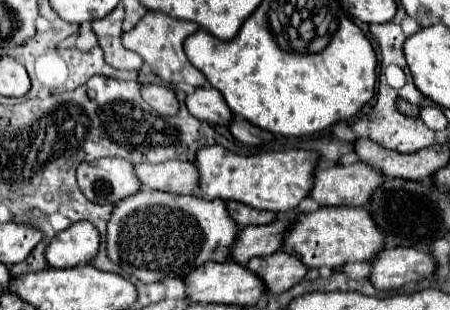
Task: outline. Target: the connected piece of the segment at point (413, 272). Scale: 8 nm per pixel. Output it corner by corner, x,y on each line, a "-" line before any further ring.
386,248
374,258
370,280
380,290
398,290
408,282
420,282
434,272
434,256
416,248

